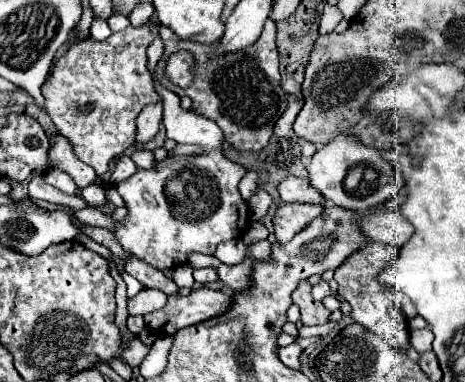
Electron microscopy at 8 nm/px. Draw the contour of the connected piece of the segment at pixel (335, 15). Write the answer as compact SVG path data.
M325 6L325 12L321 16L321 26L319 26L319 34L327 34L333 32L333 28L339 24L339 20L343 18L341 10L337 6Z

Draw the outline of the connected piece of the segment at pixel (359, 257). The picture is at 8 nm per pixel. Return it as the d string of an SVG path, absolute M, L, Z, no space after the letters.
M367 242L363 248L353 252L337 270L335 270L335 280L339 284L339 294L351 304L353 320L383 338L391 348L403 350L407 354L409 350L409 328L407 328L407 318L401 312L401 304L393 298L393 290L385 288L375 282L375 274L383 270L395 256L397 256L395 246L387 246L381 242Z

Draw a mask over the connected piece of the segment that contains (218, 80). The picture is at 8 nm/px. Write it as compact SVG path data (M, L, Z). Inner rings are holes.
M267 20L259 40L247 46L247 50L237 50L237 52L231 52L219 58L211 58L211 54L219 48L221 40L209 46L199 44L199 42L183 42L171 28L161 26L159 36L165 42L165 52L155 70L155 77L163 86L171 88L175 94L189 96L193 100L191 110L195 114L201 114L213 120L223 130L225 142L229 142L233 148L261 150L267 146L273 134L275 122L287 108L287 96L281 88L281 76L279 76L279 52L275 46L275 32L277 32L275 22ZM175 50L189 50L197 58L195 80L189 88L175 86L165 73L166 61Z

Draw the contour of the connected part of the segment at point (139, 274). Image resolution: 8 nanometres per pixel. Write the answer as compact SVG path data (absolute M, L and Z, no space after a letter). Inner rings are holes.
M127 252L127 272L135 276L145 288L157 288L165 294L177 294L177 284L169 280L161 270L155 270L153 266L147 266L145 262L139 262L139 258L131 258Z

